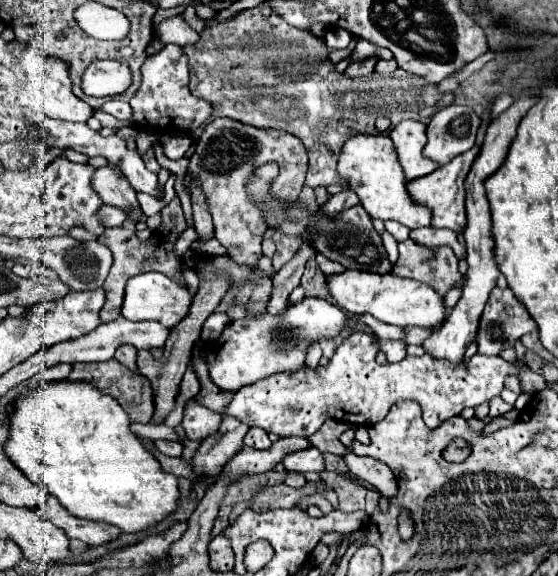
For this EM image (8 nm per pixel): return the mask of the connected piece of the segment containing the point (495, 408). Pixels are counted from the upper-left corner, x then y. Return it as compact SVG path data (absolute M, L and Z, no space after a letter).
M496 396L496 398L492 398L490 400L490 418L496 418L496 416L502 416L502 414L506 414L506 412L510 412L514 406L510 406L510 404L506 404L500 396Z

